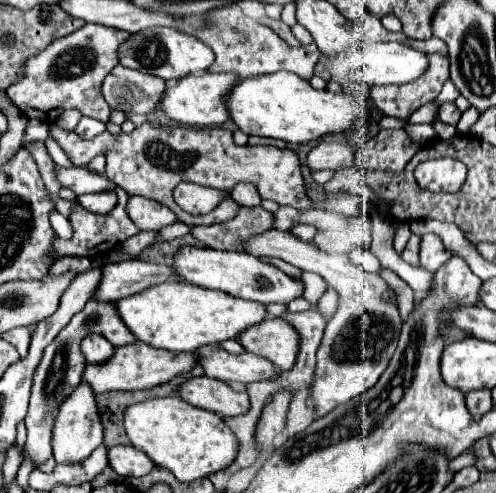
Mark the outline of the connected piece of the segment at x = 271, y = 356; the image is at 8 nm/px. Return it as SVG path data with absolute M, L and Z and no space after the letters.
M267 318L263 324L247 328L247 332L239 336L239 342L245 350L273 362L279 370L289 370L297 358L297 332L279 318Z

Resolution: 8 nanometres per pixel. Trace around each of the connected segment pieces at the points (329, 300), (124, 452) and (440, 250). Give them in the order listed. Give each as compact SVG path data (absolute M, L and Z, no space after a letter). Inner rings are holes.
M327 288L327 292L321 296L319 304L317 304L317 310L323 312L323 316L329 320L333 314L335 314L335 308L337 308L337 302L339 302L339 296L333 288Z
M113 446L109 448L109 466L119 476L145 476L155 464L145 452L133 446Z
M425 234L421 238L421 252L419 252L419 258L421 258L421 266L429 272L437 272L449 258L451 258L451 252L443 246L441 238L435 236L435 234Z

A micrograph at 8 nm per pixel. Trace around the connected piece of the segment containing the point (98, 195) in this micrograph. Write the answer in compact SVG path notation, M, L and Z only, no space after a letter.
M93 192L93 194L83 194L77 198L77 202L87 208L89 212L101 214L101 212L111 212L115 202L117 202L117 194L115 192Z

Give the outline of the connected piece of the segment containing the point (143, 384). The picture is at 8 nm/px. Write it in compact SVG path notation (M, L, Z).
M135 342L125 348L115 348L115 356L107 360L107 364L85 364L83 380L93 388L93 392L109 392L109 390L143 390L153 388L161 382L167 382L175 378L177 374L189 372L189 368L195 364L195 354L183 354L183 352L167 352L161 348L151 348L151 344Z

